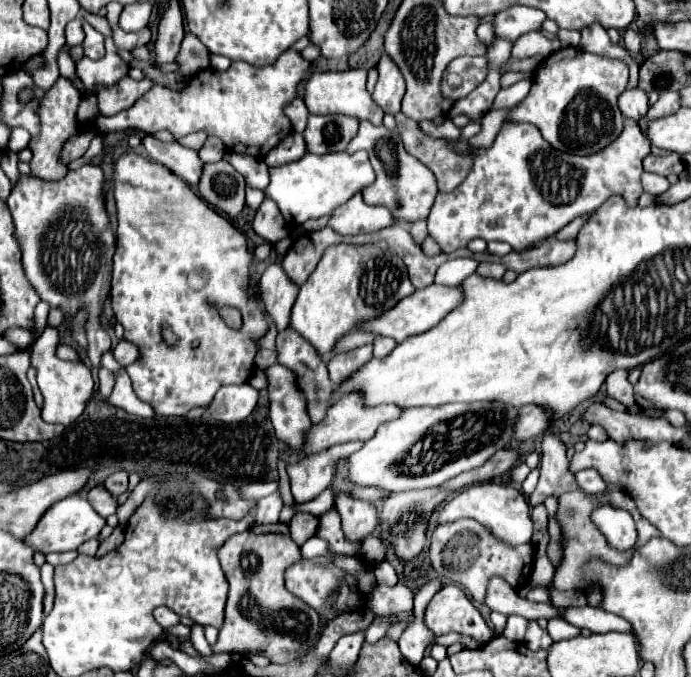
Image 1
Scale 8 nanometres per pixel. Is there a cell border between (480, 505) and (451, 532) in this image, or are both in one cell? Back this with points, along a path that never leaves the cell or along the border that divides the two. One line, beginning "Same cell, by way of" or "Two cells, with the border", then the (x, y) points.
Two cells, with the border (438, 524), (457, 521), (461, 518), (472, 518), (473, 520), (480, 522), (482, 525), (485, 525), (485, 528), (488, 528), (489, 532), (492, 533)

